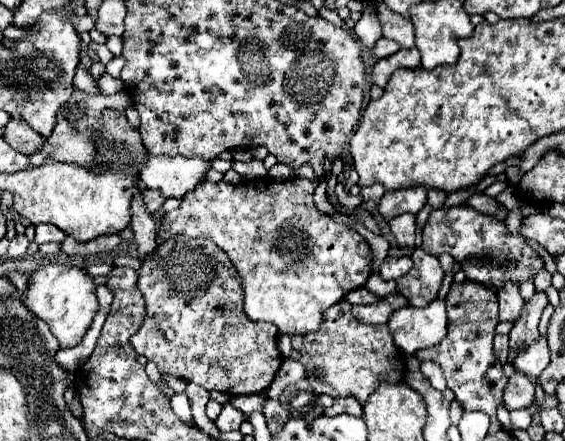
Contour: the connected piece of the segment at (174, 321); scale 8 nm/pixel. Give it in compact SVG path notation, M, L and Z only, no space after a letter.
M174 236L160 242L158 252L142 262L138 288L146 300L146 318L142 328L130 338L130 344L136 354L144 354L154 362L162 374L172 374L206 390L220 390L230 396L260 394L272 384L282 364L282 354L276 346L278 328L268 322L252 322L244 314L240 278L230 266L228 256L212 240Z

